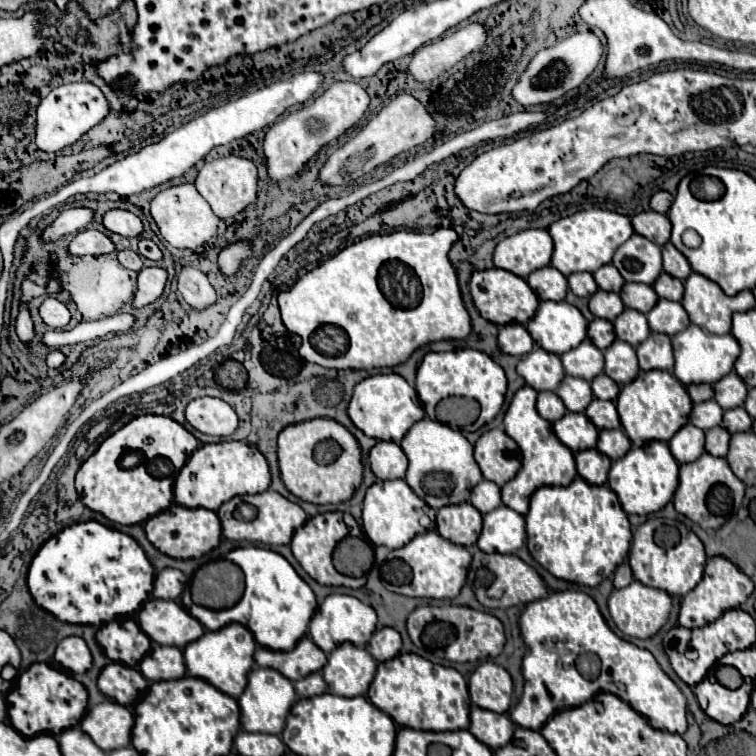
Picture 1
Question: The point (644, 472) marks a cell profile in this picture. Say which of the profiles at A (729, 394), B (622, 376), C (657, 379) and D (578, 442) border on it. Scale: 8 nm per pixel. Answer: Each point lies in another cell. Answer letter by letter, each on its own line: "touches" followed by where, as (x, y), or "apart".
A: apart
B: apart
C: touches (659, 440)
D: apart

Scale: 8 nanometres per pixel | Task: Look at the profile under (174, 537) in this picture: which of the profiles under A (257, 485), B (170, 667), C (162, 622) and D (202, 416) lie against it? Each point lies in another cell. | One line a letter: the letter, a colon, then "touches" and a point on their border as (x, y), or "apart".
A: touches (195, 507)
B: apart
C: apart
D: apart

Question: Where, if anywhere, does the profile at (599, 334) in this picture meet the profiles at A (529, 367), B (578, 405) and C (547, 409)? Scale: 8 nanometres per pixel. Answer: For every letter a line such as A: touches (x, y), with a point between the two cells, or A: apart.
A: apart
B: apart
C: apart

